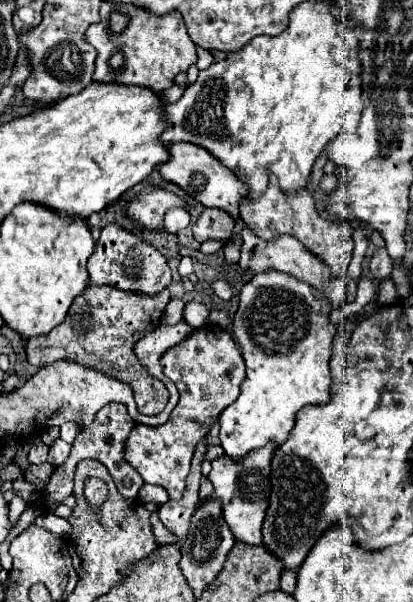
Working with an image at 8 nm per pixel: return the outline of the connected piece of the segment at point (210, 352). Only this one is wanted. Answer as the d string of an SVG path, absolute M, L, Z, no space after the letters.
M204 324L188 340L168 350L162 360L164 374L178 386L180 402L162 426L136 424L124 444L124 460L132 464L148 484L164 486L172 500L182 496L186 476L190 472L190 460L196 444L210 432L214 420L228 408L236 398L244 374L244 360L236 348L232 336L212 324Z

